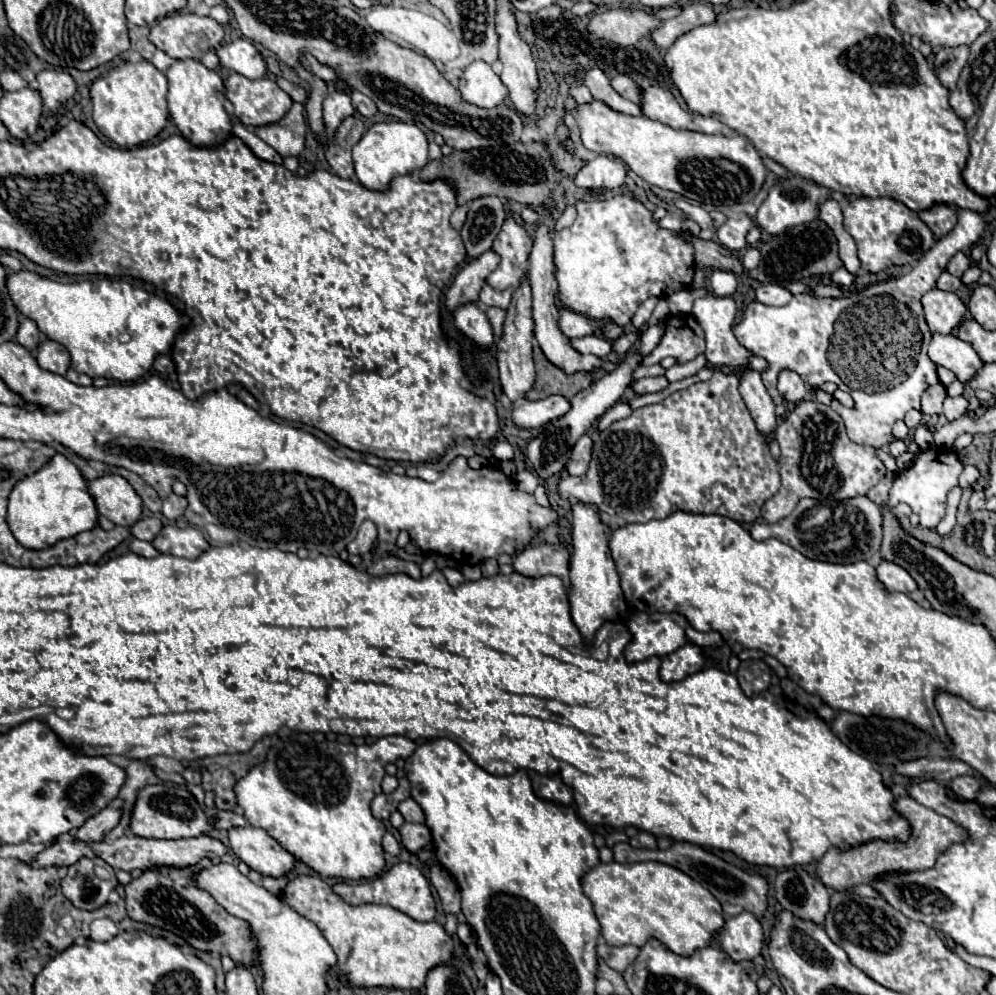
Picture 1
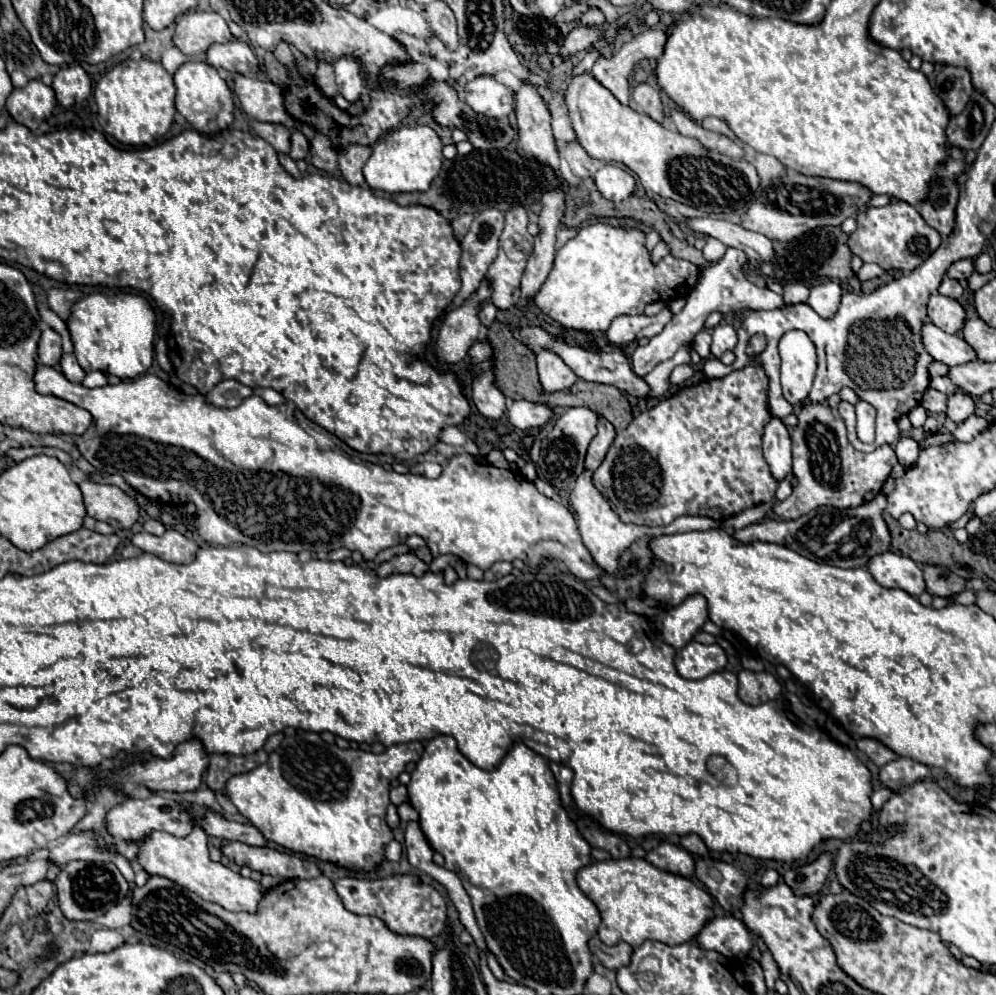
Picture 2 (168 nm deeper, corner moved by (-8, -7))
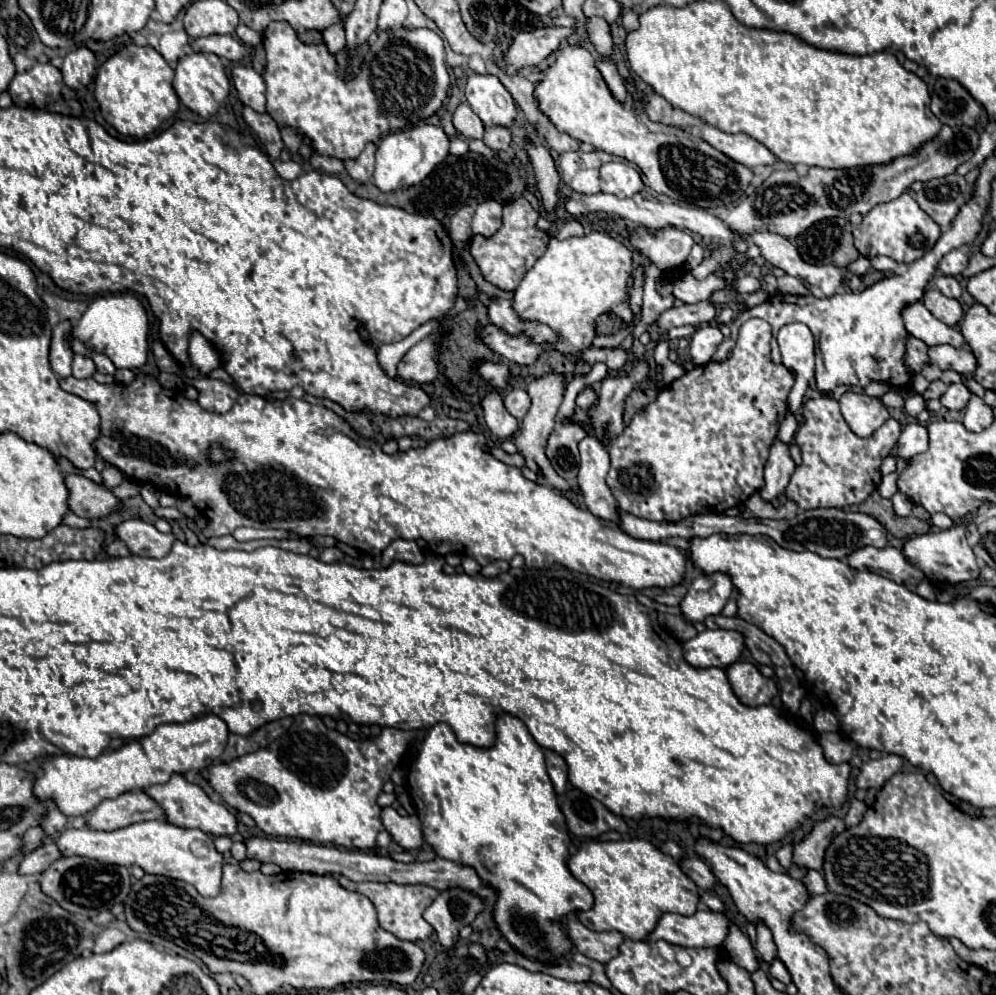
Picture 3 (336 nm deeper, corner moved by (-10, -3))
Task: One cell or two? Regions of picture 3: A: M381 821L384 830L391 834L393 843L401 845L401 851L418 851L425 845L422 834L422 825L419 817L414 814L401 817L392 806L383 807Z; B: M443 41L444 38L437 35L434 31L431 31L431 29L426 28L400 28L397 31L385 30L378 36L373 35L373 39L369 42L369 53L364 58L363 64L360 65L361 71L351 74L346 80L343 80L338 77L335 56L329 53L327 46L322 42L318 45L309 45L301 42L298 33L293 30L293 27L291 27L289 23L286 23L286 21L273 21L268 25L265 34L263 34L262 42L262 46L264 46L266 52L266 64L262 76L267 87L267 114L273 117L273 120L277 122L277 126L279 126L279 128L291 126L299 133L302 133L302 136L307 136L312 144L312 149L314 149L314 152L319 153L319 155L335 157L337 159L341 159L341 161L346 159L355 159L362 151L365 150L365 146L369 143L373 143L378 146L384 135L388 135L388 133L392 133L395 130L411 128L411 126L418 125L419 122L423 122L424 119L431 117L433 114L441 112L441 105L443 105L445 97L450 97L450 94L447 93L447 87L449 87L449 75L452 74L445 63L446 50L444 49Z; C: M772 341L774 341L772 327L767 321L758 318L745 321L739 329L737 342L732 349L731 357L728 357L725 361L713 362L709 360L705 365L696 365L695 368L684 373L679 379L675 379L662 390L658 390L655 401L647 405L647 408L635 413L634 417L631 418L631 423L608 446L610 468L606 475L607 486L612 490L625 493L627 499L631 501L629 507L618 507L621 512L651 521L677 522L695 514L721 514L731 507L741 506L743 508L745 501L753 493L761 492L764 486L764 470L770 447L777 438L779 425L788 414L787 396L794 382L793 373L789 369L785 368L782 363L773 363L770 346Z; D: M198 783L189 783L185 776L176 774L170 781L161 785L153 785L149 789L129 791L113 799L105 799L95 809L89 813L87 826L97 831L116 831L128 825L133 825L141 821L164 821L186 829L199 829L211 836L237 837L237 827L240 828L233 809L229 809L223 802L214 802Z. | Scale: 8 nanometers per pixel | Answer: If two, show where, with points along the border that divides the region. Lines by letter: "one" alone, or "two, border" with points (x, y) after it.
A: one
B: one
C: one
D: two, border (143, 791), (164, 811), (166, 819)

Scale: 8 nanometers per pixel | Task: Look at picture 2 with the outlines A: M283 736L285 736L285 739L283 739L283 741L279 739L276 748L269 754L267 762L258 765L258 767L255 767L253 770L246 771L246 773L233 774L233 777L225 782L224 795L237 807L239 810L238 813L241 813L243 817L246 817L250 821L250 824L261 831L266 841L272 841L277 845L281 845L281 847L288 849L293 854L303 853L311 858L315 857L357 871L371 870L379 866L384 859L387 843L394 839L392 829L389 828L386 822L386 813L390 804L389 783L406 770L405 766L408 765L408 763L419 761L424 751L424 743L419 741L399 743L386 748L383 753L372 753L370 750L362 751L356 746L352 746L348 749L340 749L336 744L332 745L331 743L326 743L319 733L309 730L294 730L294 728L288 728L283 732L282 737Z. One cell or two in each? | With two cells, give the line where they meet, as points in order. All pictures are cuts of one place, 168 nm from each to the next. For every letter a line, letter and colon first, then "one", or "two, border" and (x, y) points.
A: one

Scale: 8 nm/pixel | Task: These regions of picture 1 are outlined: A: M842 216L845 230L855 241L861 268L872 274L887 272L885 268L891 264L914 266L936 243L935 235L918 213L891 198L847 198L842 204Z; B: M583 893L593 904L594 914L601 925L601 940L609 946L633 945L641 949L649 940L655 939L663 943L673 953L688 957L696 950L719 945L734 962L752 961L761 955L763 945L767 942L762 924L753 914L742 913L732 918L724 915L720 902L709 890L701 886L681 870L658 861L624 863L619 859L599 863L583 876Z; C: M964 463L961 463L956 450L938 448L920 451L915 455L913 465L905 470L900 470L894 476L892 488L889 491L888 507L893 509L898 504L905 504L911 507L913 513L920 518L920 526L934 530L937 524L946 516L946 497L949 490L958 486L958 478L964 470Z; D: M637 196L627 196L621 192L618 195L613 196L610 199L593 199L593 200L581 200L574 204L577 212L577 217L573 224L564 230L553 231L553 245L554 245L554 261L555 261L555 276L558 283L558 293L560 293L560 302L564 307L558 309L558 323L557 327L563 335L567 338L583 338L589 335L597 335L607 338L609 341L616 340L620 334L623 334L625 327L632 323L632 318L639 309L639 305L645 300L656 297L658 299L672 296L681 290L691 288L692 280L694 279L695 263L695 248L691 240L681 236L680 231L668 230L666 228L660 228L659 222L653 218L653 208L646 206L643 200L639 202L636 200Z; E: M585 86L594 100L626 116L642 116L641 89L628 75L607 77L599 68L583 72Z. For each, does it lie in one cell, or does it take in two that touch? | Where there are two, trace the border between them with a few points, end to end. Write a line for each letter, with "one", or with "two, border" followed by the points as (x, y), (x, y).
A: one
B: two, border (726, 917), (722, 929), (715, 936), (718, 944)
C: one
D: two, border (563, 307), (569, 307), (597, 320), (612, 321), (623, 329)
E: two, border (610, 77), (609, 82), (613, 88), (627, 99), (639, 104)

